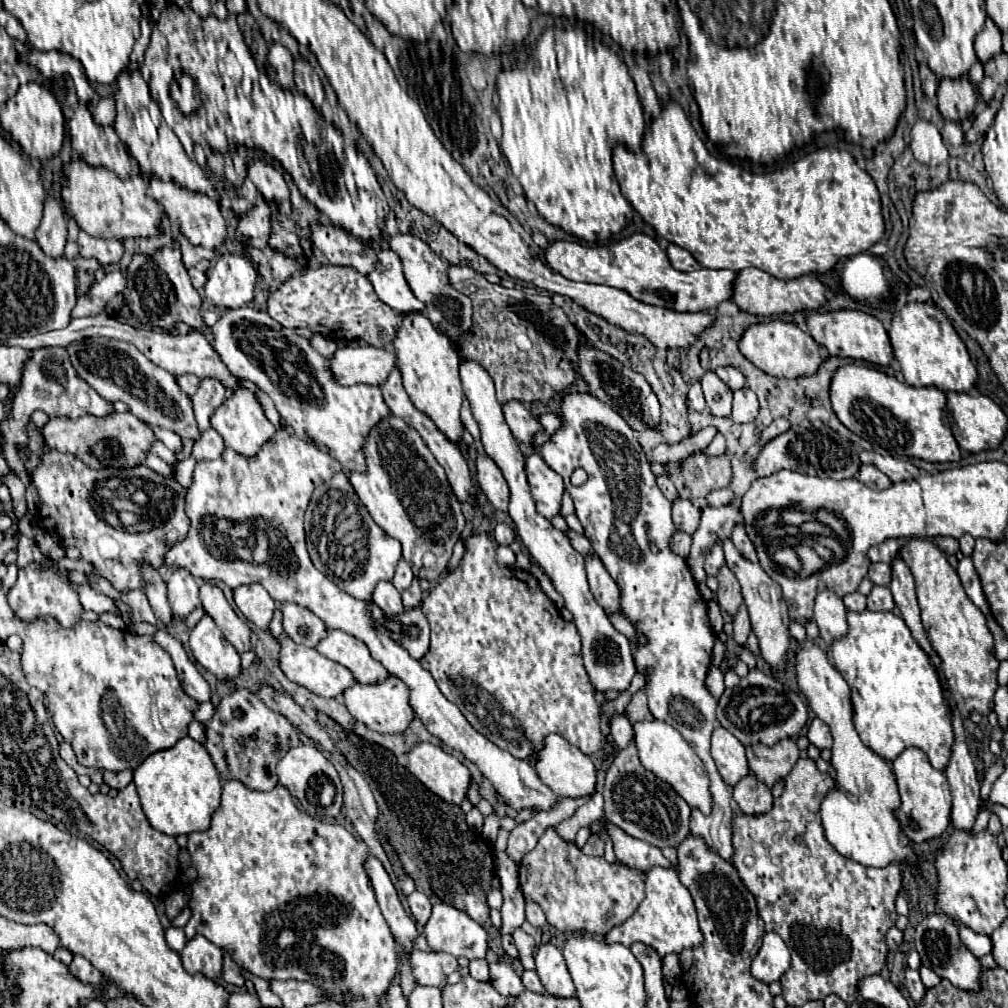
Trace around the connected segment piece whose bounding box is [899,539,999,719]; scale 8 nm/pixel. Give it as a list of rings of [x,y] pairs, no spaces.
[[[909,539],[907,545],[901,547],[899,555],[915,577],[921,619],[933,649],[941,657],[943,673],[953,691],[957,709],[965,719],[969,719],[975,711],[989,715],[993,711],[993,695],[997,689],[999,659],[995,657],[995,643],[987,627],[987,619],[967,597],[957,571],[931,539]]]

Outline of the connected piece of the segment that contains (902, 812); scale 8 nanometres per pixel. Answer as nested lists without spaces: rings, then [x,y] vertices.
[[[917,747],[905,749],[895,761],[891,761],[891,769],[895,773],[897,789],[901,797],[901,803],[895,809],[895,817],[903,833],[913,843],[923,843],[927,839],[933,839],[945,833],[951,821],[951,791],[949,791],[949,781],[945,773],[935,769],[929,763],[927,755]]]

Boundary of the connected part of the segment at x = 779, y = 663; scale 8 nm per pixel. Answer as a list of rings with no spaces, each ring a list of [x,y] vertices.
[[[723,539],[721,547],[725,551],[725,563],[727,563],[727,567],[737,575],[737,579],[741,583],[741,593],[743,593],[743,599],[745,599],[747,609],[749,609],[751,627],[753,627],[753,631],[759,637],[759,647],[761,647],[763,659],[773,669],[783,669],[783,665],[785,665],[785,653],[789,649],[789,615],[787,615],[787,605],[783,601],[779,585],[763,571],[763,567],[759,563],[747,561],[735,549],[735,545],[733,545],[731,539]]]

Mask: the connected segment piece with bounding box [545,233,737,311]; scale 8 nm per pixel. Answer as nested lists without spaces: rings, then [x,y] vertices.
[[[633,233],[627,239],[613,243],[581,243],[557,239],[547,245],[545,259],[551,269],[571,281],[585,281],[597,285],[609,285],[629,293],[633,299],[647,305],[667,307],[673,311],[715,311],[715,307],[731,299],[735,271],[727,269],[699,269],[699,271],[677,271],[671,267],[665,251],[645,233]]]

